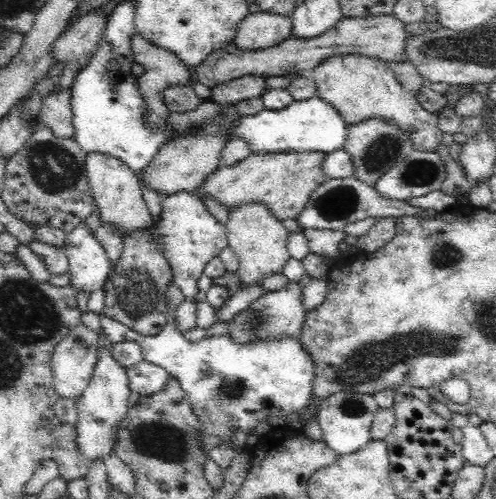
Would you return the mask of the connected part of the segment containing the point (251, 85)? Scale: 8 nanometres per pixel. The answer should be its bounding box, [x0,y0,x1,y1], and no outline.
[208,75,266,104]

